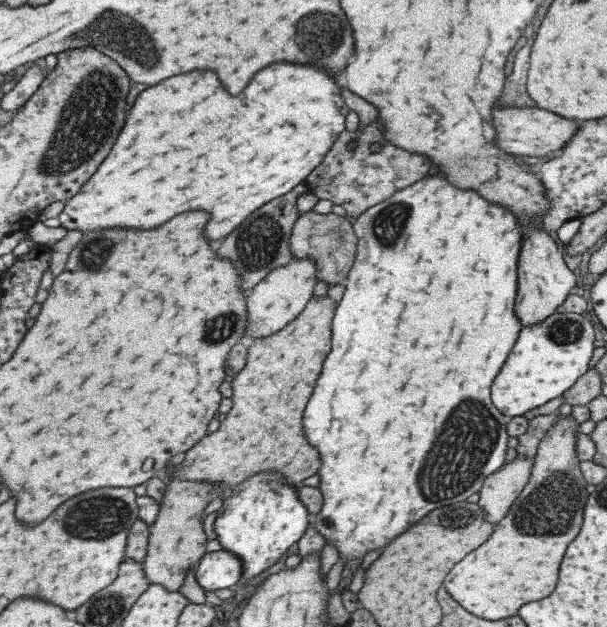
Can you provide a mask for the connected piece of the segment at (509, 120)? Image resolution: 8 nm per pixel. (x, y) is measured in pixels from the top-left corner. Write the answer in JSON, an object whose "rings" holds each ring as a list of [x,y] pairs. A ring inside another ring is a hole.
{"rings":[[[494,108],[492,116],[494,116],[494,128],[496,128],[494,144],[500,150],[520,154],[520,156],[552,158],[560,154],[561,148],[573,137],[580,126],[580,122],[552,114],[542,108]]]}

